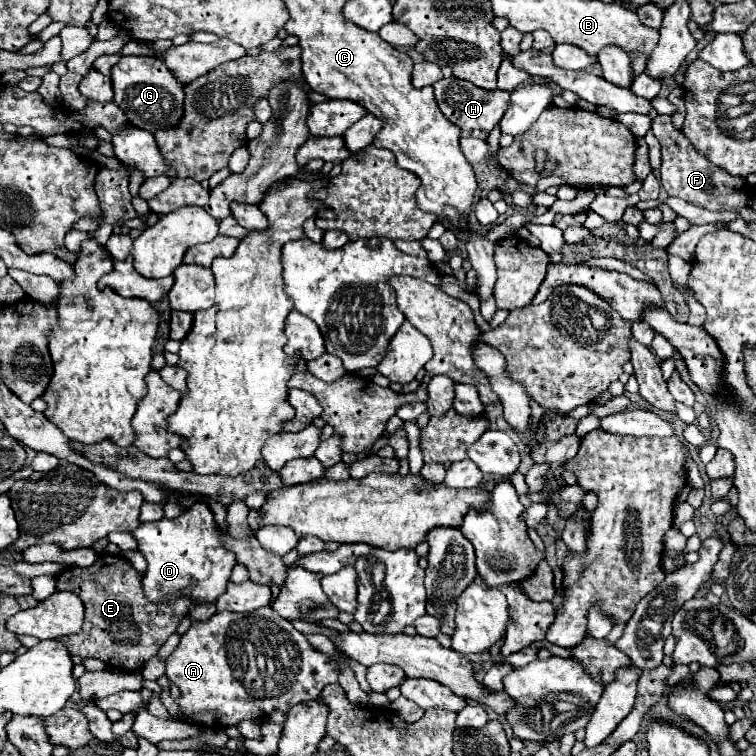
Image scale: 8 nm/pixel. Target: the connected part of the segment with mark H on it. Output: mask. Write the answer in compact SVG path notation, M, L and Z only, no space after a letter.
M444 78L436 84L432 84L434 94L436 94L436 102L440 106L440 112L462 130L462 136L474 136L474 138L482 138L486 140L490 130L494 126L500 124L504 110L508 110L508 100L510 100L510 92L504 90L484 90L478 86L472 86L472 82L460 80L460 78Z

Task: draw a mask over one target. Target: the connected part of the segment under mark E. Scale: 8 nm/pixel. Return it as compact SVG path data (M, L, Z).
M102 554L98 556L98 560L88 566L88 568L64 568L58 576L56 576L56 590L70 590L76 592L80 596L80 600L84 602L86 608L86 616L84 616L84 626L78 634L72 636L64 636L60 638L66 648L72 654L78 654L82 658L90 656L90 658L98 658L104 660L110 668L120 670L120 672L140 672L144 668L144 664L158 652L158 648L166 642L166 638L176 632L180 620L186 616L188 608L190 608L190 600L188 596L178 596L176 600L162 600L162 602L150 602L144 596L142 590L142 582L140 582L140 574L134 570L134 566L122 558L116 556L116 564L110 564L110 556Z

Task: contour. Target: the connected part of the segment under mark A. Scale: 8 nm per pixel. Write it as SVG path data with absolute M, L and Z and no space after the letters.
M264 606L252 614L216 612L206 622L194 622L180 638L178 648L166 660L166 676L180 688L180 696L176 698L176 704L180 706L180 722L226 728L246 718L266 718L272 710L288 712L294 704L318 698L324 686L338 682L340 668L336 668L336 662L330 656L316 652L308 644L306 636L298 632L288 620L274 614L270 606Z

